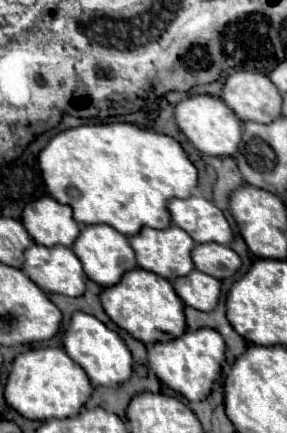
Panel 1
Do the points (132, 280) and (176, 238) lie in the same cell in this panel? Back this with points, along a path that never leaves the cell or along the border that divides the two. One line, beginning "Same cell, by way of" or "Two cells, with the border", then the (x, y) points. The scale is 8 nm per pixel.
Two cells, with the border (138, 268), (145, 269), (145, 271), (152, 271), (153, 273), (156, 273), (157, 275), (163, 277), (163, 279), (168, 279), (170, 282), (172, 282)

